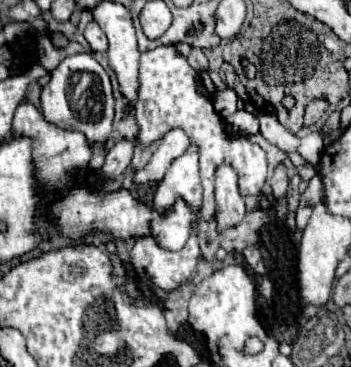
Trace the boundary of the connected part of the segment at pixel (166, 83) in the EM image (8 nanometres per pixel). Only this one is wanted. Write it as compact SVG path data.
M158 46L154 50L142 52L140 56L140 92L138 92L138 102L136 102L136 124L138 124L138 142L144 146L150 146L154 140L160 140L166 132L170 132L172 128L182 128L188 136L190 142L198 148L200 152L200 178L202 178L202 188L204 188L204 202L202 202L202 210L200 216L202 220L210 222L216 216L216 198L214 198L214 174L216 168L220 164L230 164L236 174L238 174L238 188L242 196L248 194L258 194L266 182L266 172L268 172L268 160L266 160L266 152L250 142L248 136L240 136L240 134L228 134L222 116L216 112L214 104L212 104L212 96L200 94L196 88L196 82L200 80L200 74L188 64L188 58L178 54L174 46Z

